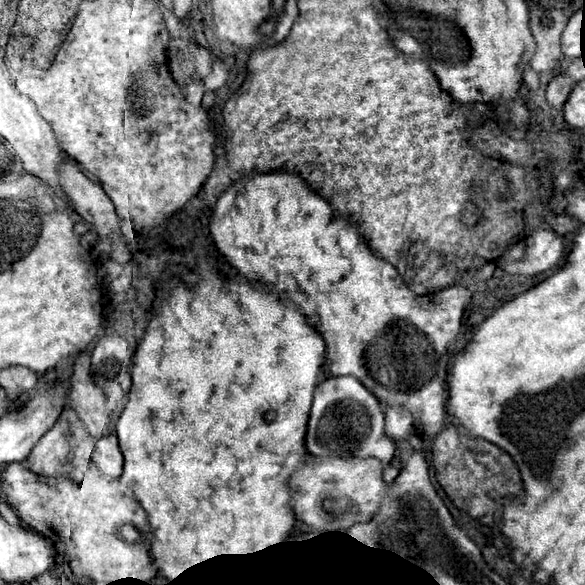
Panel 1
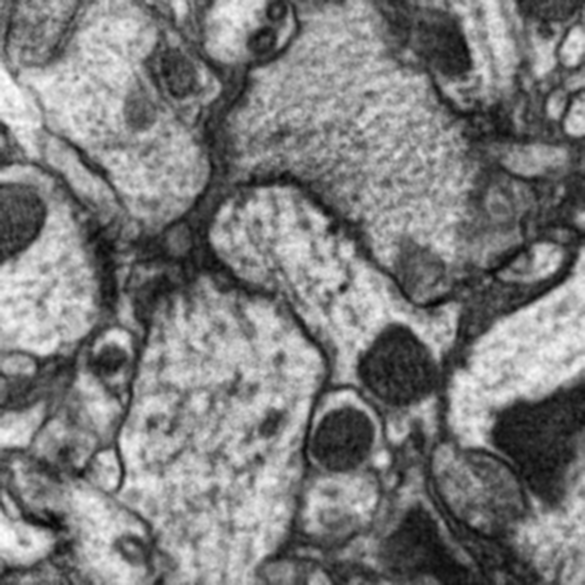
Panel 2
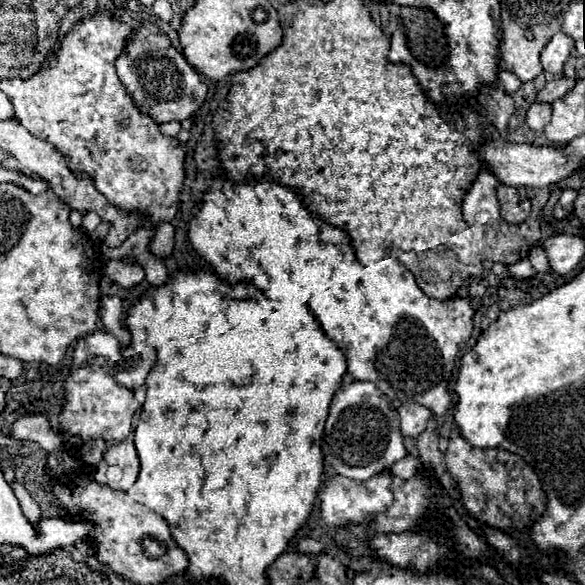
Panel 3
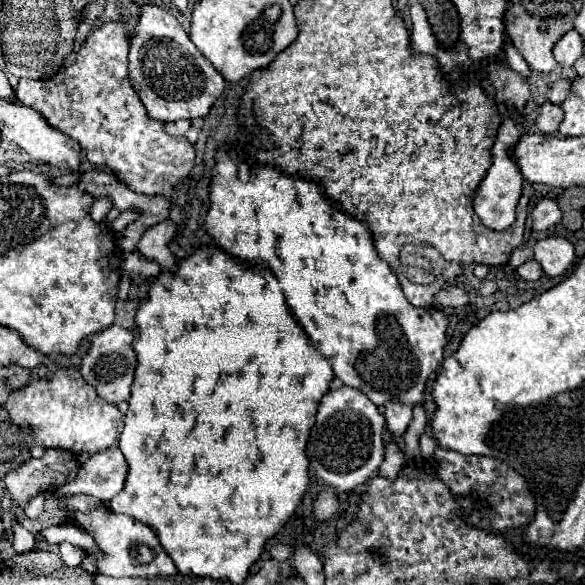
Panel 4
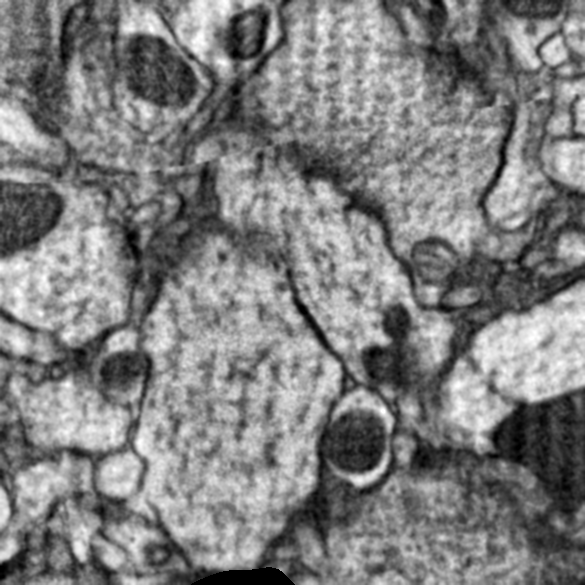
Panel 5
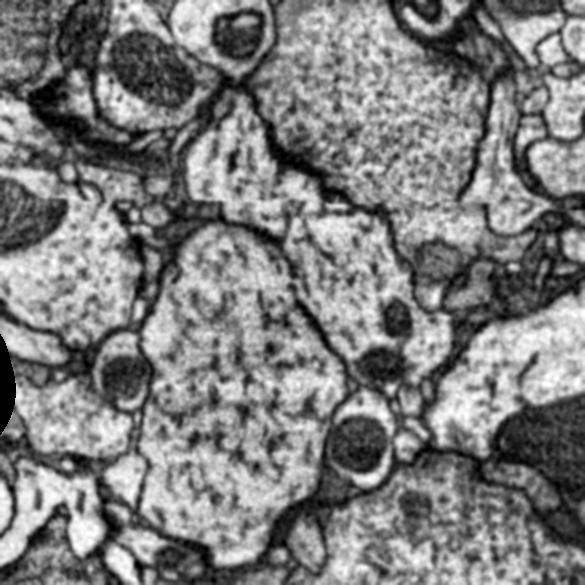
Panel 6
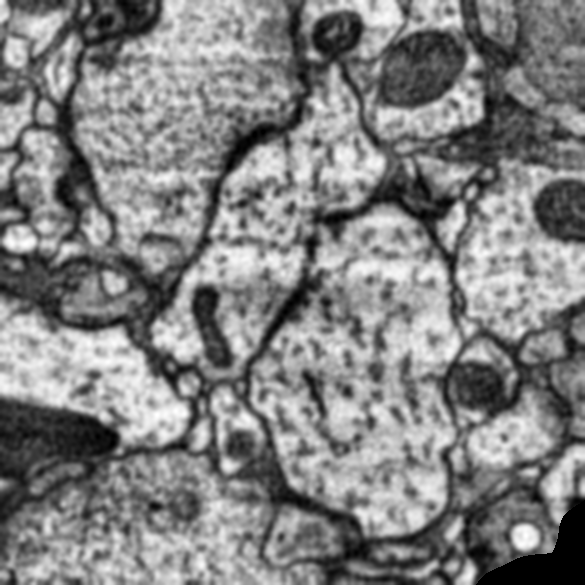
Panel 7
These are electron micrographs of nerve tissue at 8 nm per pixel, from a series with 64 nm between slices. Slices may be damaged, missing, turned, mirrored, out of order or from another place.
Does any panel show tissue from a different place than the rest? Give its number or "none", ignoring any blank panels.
none

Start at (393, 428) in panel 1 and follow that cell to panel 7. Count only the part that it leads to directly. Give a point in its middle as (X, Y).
(188, 384)

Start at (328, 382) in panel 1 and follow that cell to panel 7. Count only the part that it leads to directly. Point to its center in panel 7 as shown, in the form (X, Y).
(237, 444)

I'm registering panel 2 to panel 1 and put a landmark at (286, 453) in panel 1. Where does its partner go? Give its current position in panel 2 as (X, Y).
(285, 464)

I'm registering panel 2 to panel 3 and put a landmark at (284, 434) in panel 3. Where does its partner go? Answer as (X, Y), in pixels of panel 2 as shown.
(268, 439)

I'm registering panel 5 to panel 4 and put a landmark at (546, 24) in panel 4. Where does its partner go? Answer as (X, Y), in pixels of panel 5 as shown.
(534, 25)

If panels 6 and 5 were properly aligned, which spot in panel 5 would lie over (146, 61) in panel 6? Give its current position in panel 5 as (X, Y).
(149, 62)

